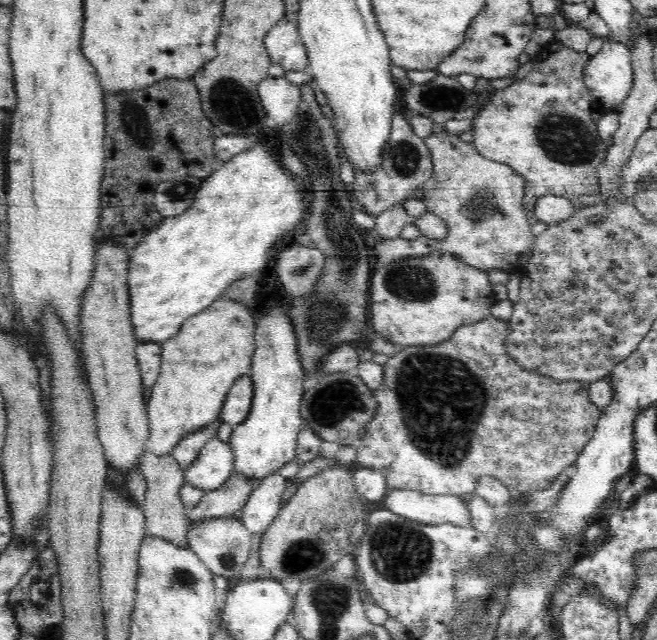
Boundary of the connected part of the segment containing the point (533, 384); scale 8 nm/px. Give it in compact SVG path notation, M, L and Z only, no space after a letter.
M486 318L481 322L472 325L462 326L456 337L432 345L405 346L400 354L390 356L387 363L383 365L383 383L378 389L373 390L374 398L377 402L376 414L366 426L364 436L356 441L356 461L362 467L380 471L386 477L387 486L392 490L417 490L422 494L452 494L462 499L468 494L476 493L478 478L482 476L493 476L504 486L515 493L533 492L535 490L546 490L552 486L560 472L564 468L574 464L579 458L579 454L590 439L593 438L594 430L601 416L598 407L588 398L588 390L579 382L566 381L558 382L550 377L536 374L518 365L512 360L508 349L506 349L506 334L510 332L510 326L506 321L496 318Z

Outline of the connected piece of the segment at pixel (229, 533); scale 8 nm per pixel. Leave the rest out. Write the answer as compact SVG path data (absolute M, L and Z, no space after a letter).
M237 516L208 518L196 524L188 524L188 547L214 574L220 574L229 580L242 574L250 558L250 550L252 550L250 537L251 532L248 532L244 523Z

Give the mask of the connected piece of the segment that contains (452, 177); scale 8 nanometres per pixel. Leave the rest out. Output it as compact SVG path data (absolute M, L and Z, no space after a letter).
M432 133L425 138L433 160L433 177L426 185L421 187L424 205L428 213L440 217L448 227L448 234L444 240L435 240L421 235L416 240L409 240L402 236L398 238L384 238L372 251L378 258L377 265L386 266L411 257L424 257L434 251L448 252L462 260L462 262L490 272L490 270L502 270L508 274L519 269L518 260L525 250L534 249L536 236L532 234L530 220L524 209L523 201L526 195L524 177L511 166L496 162L482 156L473 143L462 141L458 135L446 133Z

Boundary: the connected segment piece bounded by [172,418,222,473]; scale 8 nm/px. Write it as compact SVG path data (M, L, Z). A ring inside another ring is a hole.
M219 418L216 422L210 422L208 426L198 428L196 432L190 432L188 436L182 438L176 446L174 446L173 457L178 461L180 469L186 473L191 467L195 458L198 458L200 450L211 438L216 437L217 428L222 424Z

